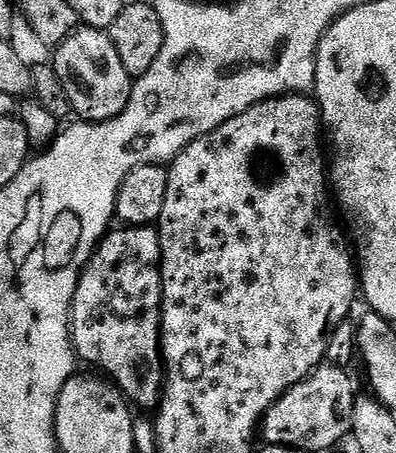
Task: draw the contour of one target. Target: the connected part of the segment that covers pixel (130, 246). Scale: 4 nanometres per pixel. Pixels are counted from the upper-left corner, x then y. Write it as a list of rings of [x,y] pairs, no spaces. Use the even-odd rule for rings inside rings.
[[[152,226],[119,229],[113,229],[104,235],[80,274],[80,284],[72,301],[72,347],[81,363],[89,362],[90,365],[97,366],[101,375],[107,376],[119,386],[133,407],[141,406],[142,409],[152,412],[159,407],[160,400],[164,397],[166,379],[160,348],[164,303],[160,279],[160,232]]]

